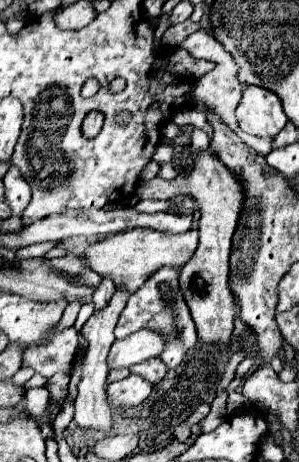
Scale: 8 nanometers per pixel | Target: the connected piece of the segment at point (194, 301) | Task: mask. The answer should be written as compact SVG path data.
M200 153L190 175L180 175L175 179L155 177L142 180L136 189L138 199L172 199L178 195L192 195L200 207L200 245L192 259L180 271L180 291L190 307L192 319L198 329L198 337L206 345L218 345L220 351L226 351L232 343L232 329L234 329L234 313L236 313L236 299L228 285L230 273L230 247L234 227L238 223L238 213L242 211L244 195L242 195L242 181L238 181L232 171L220 163L212 153Z

